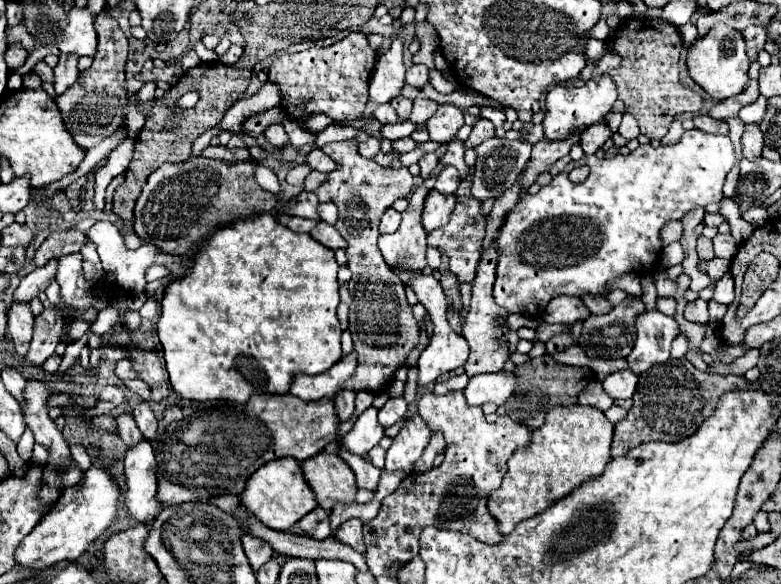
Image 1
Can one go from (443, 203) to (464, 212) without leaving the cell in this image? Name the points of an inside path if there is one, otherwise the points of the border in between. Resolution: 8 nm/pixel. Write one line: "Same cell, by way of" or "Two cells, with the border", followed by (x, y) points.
Two cells, with the border (427, 232), (432, 232), (432, 230), (436, 230), (436, 228), (441, 228), (442, 226), (448, 224), (452, 212), (456, 207), (455, 194)

